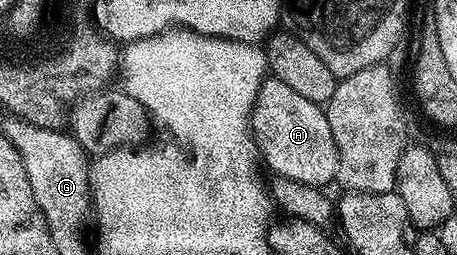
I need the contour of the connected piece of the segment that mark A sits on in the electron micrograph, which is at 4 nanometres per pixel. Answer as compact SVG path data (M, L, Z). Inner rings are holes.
M268 76L261 84L250 120L258 157L267 161L272 175L322 188L338 179L337 144L333 140L333 128L329 128L326 109L320 103L305 100L305 96L293 92L289 84Z

